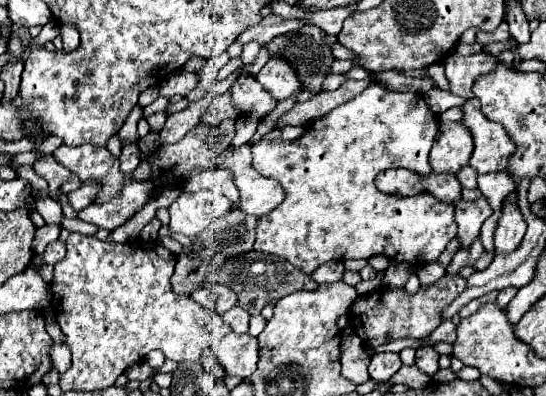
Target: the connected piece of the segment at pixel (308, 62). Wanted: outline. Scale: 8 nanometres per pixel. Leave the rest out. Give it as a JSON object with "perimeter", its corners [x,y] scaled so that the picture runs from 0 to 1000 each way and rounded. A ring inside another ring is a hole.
{"perimeter":[[[562,63],[544,83],[537,78],[500,98],[493,109],[493,134],[529,149],[551,199],[551,215],[573,240],[588,230],[599,174],[610,159],[606,124],[595,114],[595,78],[577,63]]]}

